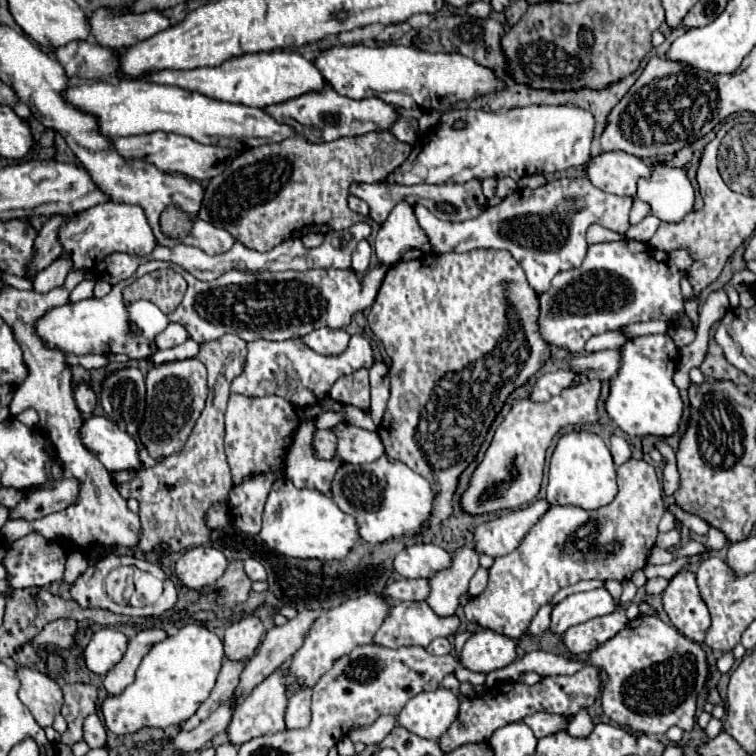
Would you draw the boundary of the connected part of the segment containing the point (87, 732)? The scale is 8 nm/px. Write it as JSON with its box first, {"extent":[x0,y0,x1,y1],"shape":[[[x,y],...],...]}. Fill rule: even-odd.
{"extent":[84,714,106,748],"shape":[[[92,714],[84,720],[84,740],[90,748],[106,746],[106,728],[98,714]]]}

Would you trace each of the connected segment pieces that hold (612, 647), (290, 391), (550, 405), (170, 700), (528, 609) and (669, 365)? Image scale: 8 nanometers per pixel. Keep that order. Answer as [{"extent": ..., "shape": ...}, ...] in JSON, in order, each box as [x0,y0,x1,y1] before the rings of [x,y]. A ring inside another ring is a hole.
[{"extent":[580,616,708,736],"shape":[[[658,616],[630,620],[622,632],[588,652],[580,662],[602,666],[608,674],[602,708],[614,724],[646,736],[662,736],[670,726],[692,730],[696,696],[708,676],[706,654],[700,644],[684,638]]]},{"extent":[230,334,374,408],"shape":[[[360,334],[350,338],[348,348],[340,356],[320,356],[318,352],[302,344],[302,340],[298,338],[282,340],[282,342],[254,340],[254,342],[248,342],[248,356],[246,356],[242,374],[236,376],[236,380],[232,380],[230,392],[244,394],[244,396],[276,394],[288,400],[296,408],[308,408],[322,402],[324,396],[330,392],[332,384],[340,376],[352,374],[362,366],[370,368],[372,364],[374,364],[374,354],[372,354],[370,342]]]},{"extent":[460,380,600,514],"shape":[[[588,380],[586,384],[570,386],[548,402],[536,404],[530,400],[514,400],[510,412],[504,416],[494,432],[494,438],[470,476],[470,484],[460,496],[460,508],[470,514],[492,514],[498,510],[514,510],[530,504],[542,484],[542,468],[546,450],[554,434],[568,424],[594,424],[598,420],[596,402],[600,396],[600,380]]]},{"extent":[102,624,224,734],"shape":[[[186,624],[178,634],[154,644],[138,666],[134,682],[120,694],[102,702],[106,728],[114,734],[138,732],[144,726],[166,728],[186,722],[210,696],[220,664],[224,660],[222,640],[204,626]]]},{"extent":[464,458,666,638],"shape":[[[636,458],[626,460],[616,468],[616,480],[618,480],[618,494],[612,500],[612,504],[606,504],[604,508],[586,512],[584,508],[576,508],[572,504],[552,506],[512,554],[494,560],[486,590],[480,596],[470,598],[468,604],[464,606],[466,618],[482,628],[490,628],[504,636],[518,638],[528,630],[528,624],[532,622],[538,608],[550,602],[560,588],[592,578],[598,578],[602,582],[606,580],[626,582],[636,570],[644,568],[648,550],[654,546],[658,536],[658,522],[666,512],[666,506],[662,502],[662,486],[656,478],[654,466]]]},{"extent":[606,334,682,436],"shape":[[[668,334],[638,336],[620,346],[620,368],[610,380],[606,414],[628,436],[672,436],[682,418],[682,400],[672,382],[678,348]]]}]

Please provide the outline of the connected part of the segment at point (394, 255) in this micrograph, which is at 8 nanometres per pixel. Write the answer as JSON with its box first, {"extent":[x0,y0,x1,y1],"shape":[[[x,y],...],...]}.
{"extent":[376,202,428,266],"shape":[[[400,202],[390,212],[388,220],[380,226],[376,240],[376,254],[384,266],[392,266],[400,260],[400,254],[408,248],[428,250],[428,238],[416,222],[412,204]]]}

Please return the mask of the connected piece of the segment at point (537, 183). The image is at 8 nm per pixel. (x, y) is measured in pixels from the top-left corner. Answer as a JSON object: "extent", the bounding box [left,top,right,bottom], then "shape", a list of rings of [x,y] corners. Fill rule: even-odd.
{"extent":[518,174,546,188],"shape":[[[532,174],[532,176],[524,176],[518,180],[518,188],[540,188],[544,184],[546,180],[542,178],[542,174]]]}

